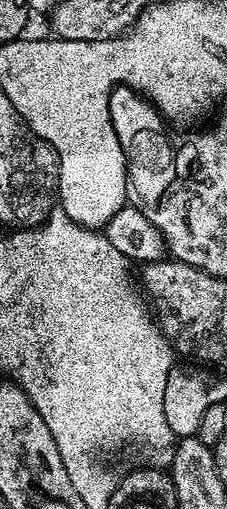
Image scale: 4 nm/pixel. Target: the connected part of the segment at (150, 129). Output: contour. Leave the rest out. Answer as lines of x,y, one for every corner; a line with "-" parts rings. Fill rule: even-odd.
123,84
110,91
108,112
126,165
127,201
148,212
159,210
161,205
190,184
194,167
191,153
170,131
173,130
171,125
153,102
131,86

